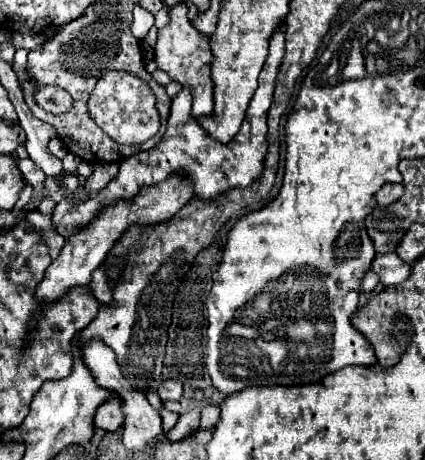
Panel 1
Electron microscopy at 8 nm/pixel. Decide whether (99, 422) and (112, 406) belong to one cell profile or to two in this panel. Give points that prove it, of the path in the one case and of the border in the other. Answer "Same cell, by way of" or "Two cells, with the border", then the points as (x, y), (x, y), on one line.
Same cell, by way of (103, 413)

